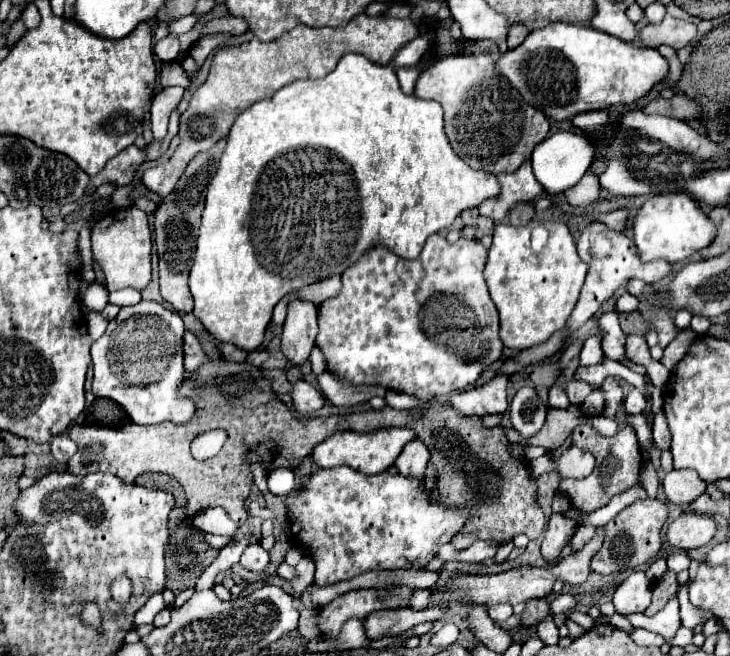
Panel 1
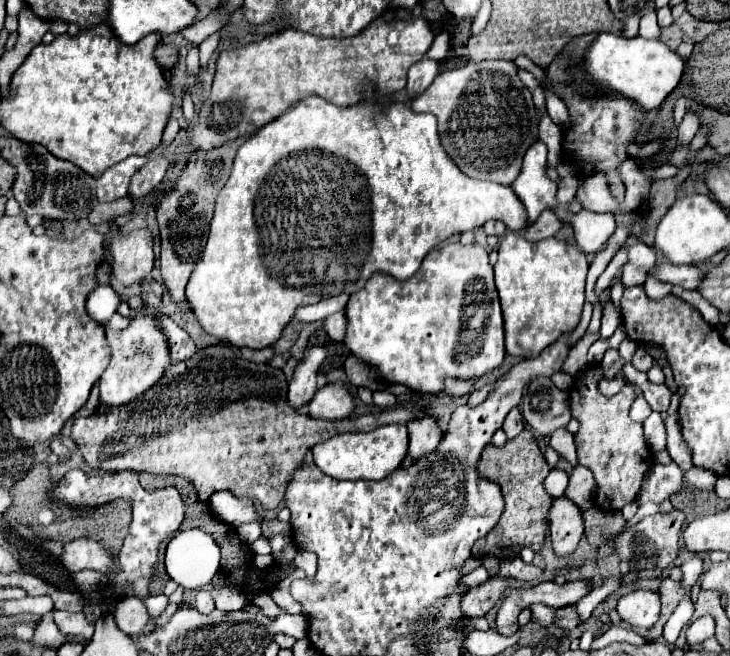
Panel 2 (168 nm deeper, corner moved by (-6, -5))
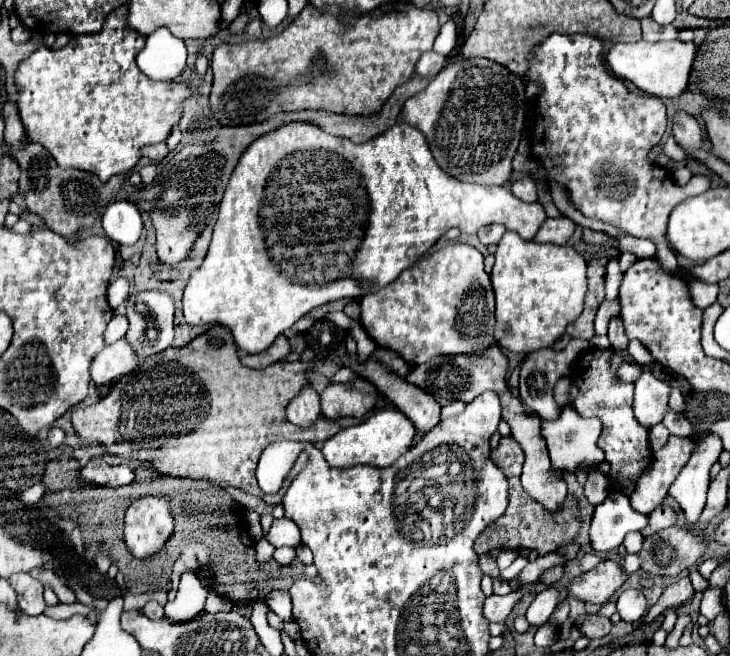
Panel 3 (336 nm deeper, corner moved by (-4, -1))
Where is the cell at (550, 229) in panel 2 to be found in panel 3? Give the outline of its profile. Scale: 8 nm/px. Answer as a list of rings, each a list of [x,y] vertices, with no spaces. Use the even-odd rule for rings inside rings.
[[[558,217],[558,219],[546,219],[540,231],[536,233],[536,243],[554,243],[554,245],[566,245],[570,237],[574,235],[576,223],[570,221],[568,217]]]

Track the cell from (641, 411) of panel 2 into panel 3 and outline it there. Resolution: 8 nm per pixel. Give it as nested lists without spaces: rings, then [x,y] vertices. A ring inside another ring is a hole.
[[[646,371],[636,381],[636,393],[634,393],[634,415],[644,427],[654,427],[662,423],[664,411],[668,409],[668,397],[670,397],[670,385],[654,377],[650,371]]]

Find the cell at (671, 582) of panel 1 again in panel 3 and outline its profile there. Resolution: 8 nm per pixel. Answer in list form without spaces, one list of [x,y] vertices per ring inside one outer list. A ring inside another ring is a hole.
[[[682,577],[678,583],[668,585],[668,587],[664,589],[662,597],[658,599],[658,603],[656,603],[656,605],[650,609],[650,613],[646,615],[646,623],[654,621],[654,619],[656,619],[658,615],[662,615],[664,609],[668,609],[668,607],[680,607],[680,605],[684,605],[692,595],[694,595],[694,589],[692,589],[692,583],[690,583],[688,577]]]

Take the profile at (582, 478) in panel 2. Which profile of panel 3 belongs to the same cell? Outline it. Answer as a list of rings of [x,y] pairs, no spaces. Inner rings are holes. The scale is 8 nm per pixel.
[[[592,471],[588,475],[588,481],[584,485],[584,491],[586,491],[586,497],[590,503],[598,505],[602,503],[608,493],[610,493],[610,483],[608,483],[608,475],[604,475],[602,471]]]

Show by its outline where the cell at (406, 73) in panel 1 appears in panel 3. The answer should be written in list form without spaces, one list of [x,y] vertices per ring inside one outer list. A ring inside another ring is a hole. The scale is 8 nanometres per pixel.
[[[428,51],[420,57],[418,65],[416,65],[416,75],[420,77],[428,77],[428,75],[436,75],[442,71],[442,67],[446,65],[446,57],[436,53],[436,51]]]

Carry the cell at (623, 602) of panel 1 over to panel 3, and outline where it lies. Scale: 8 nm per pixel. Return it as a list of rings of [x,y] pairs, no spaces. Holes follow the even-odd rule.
[[[626,589],[618,597],[618,613],[622,621],[638,623],[648,613],[648,603],[646,603],[644,593],[640,589]]]

